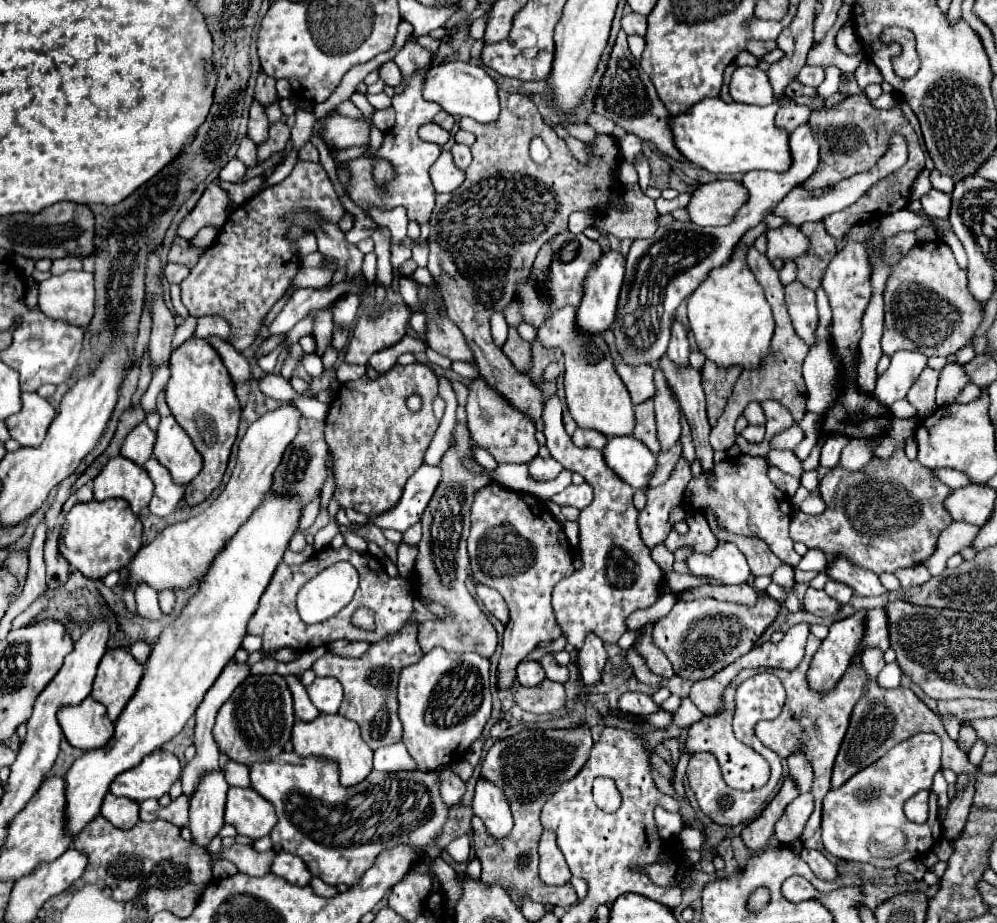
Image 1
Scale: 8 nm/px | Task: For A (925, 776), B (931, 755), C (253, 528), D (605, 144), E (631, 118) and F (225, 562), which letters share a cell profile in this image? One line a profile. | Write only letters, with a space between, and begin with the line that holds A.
A B
C F
D
E

